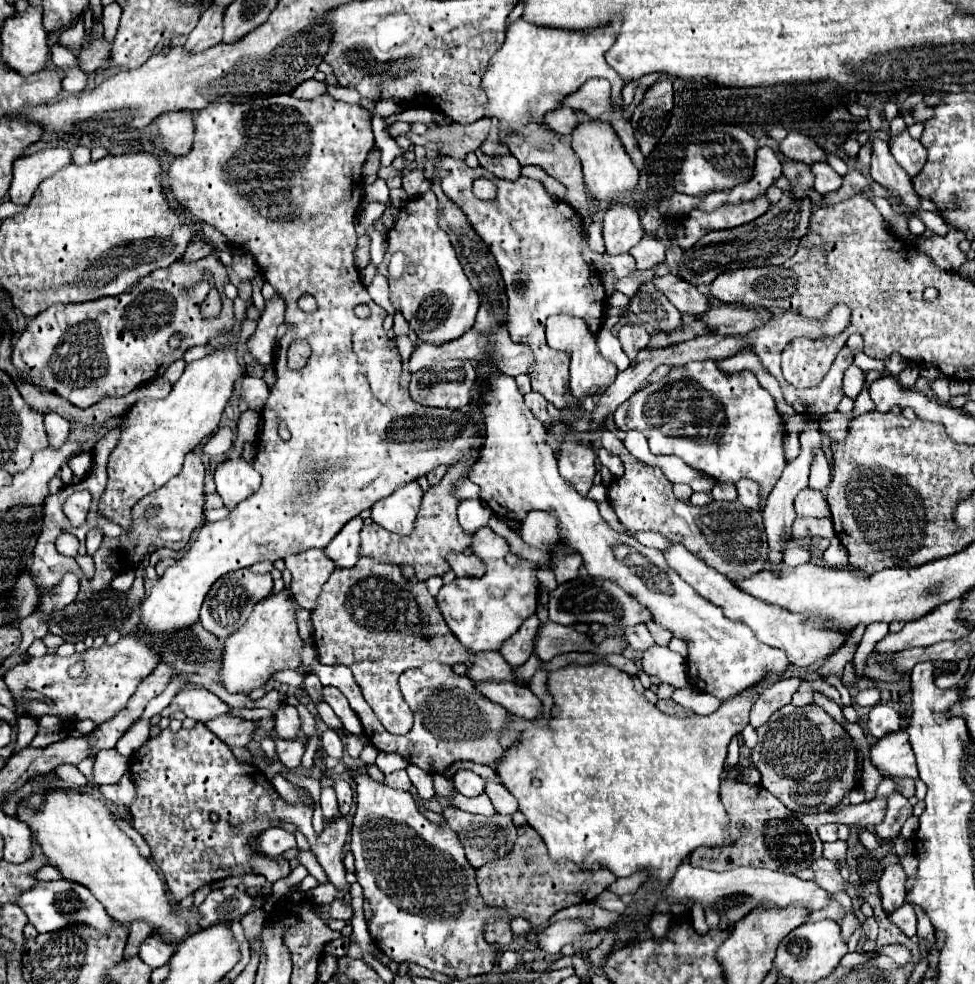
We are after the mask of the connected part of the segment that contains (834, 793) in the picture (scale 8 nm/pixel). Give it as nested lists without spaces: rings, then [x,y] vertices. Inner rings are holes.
[[[787,704],[779,708],[761,728],[759,742],[751,748],[751,758],[761,772],[761,784],[795,812],[829,812],[857,788],[857,750],[853,738],[829,718],[817,704],[803,708]],[[811,808],[811,810],[805,810]]]

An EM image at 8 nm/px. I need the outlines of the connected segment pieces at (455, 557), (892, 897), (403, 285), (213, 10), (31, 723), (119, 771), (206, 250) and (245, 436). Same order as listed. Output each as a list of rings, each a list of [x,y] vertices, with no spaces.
[[[461,552],[459,554],[449,554],[449,564],[451,564],[456,577],[481,578],[486,568],[480,558],[465,556]]]
[[[891,864],[885,868],[881,880],[879,880],[879,892],[883,900],[883,910],[893,912],[905,902],[905,884],[907,884],[907,874],[901,864]]]
[[[427,190],[425,194],[409,200],[401,208],[395,226],[387,234],[385,258],[379,264],[379,268],[377,268],[379,274],[387,274],[387,264],[389,264],[391,254],[397,252],[397,250],[403,250],[407,254],[407,260],[415,268],[415,272],[413,274],[407,272],[399,280],[389,280],[389,298],[391,298],[393,308],[397,312],[401,312],[405,316],[405,320],[409,322],[409,326],[415,330],[417,338],[423,340],[423,342],[431,342],[435,346],[439,346],[443,342],[449,342],[449,340],[455,340],[455,338],[463,336],[465,332],[469,332],[473,328],[473,322],[475,322],[475,316],[477,316],[477,310],[479,310],[479,296],[471,288],[471,284],[469,284],[469,280],[467,280],[467,276],[465,276],[465,272],[461,268],[461,262],[455,256],[453,244],[449,242],[449,236],[445,234],[445,230],[441,230],[441,226],[437,224],[437,220],[439,220],[437,196],[431,190]]]
[[[211,6],[203,12],[197,26],[187,36],[187,42],[185,42],[183,50],[187,54],[203,52],[203,50],[219,44],[221,36],[223,36],[223,10],[217,8],[217,6]]]
[[[20,717],[18,721],[17,746],[15,752],[20,751],[23,747],[28,746],[38,731],[38,723],[33,718]]]
[[[99,750],[93,766],[95,784],[117,784],[117,780],[121,780],[121,776],[127,772],[125,762],[127,760],[117,750]]]
[[[191,240],[185,254],[179,260],[181,262],[195,262],[199,258],[205,258],[211,252],[213,252],[213,248],[207,244],[207,240]]]
[[[253,410],[243,412],[241,420],[237,424],[237,436],[235,436],[235,442],[233,442],[233,450],[237,454],[241,454],[245,442],[255,442],[257,440],[259,428],[261,428],[261,416]]]

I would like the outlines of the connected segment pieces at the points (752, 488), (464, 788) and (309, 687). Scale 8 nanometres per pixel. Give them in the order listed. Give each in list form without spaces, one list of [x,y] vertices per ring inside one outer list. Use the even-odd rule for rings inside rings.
[[[739,480],[737,484],[737,492],[739,492],[739,502],[747,508],[757,508],[759,506],[759,492],[757,492],[757,484],[753,480]]]
[[[457,770],[453,782],[455,782],[455,790],[463,796],[479,796],[485,790],[485,780],[471,770]]]
[[[306,677],[304,680],[304,687],[312,700],[321,700],[322,685],[317,681],[312,681],[312,677]]]

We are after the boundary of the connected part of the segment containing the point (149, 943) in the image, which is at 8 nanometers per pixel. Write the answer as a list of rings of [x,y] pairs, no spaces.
[[[151,934],[149,938],[145,938],[139,946],[139,958],[149,964],[151,968],[157,968],[157,966],[163,966],[169,962],[169,958],[173,956],[175,952],[175,946],[163,942],[161,938],[157,938],[155,934]]]

